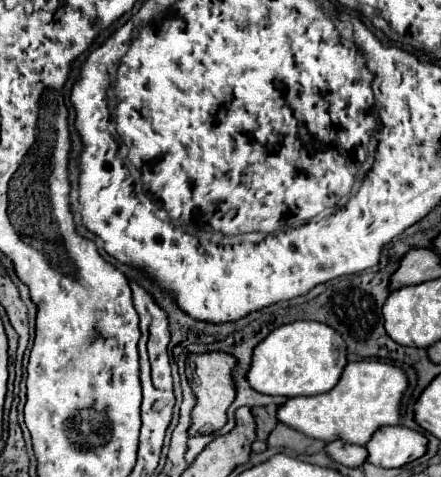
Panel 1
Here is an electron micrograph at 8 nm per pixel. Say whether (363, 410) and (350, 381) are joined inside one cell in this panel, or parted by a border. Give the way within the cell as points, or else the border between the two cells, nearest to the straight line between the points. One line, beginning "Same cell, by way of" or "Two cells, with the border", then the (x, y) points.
Same cell, by way of (357, 398)

